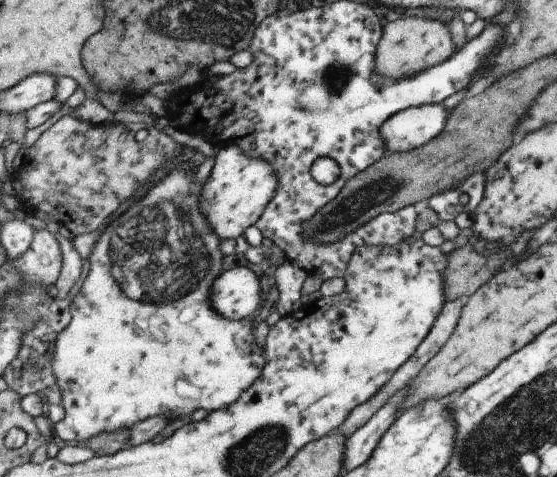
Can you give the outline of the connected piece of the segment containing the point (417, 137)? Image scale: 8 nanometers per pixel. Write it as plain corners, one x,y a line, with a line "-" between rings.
435,103
411,107
392,116
380,132
389,153
407,152
431,143
444,132
451,111

